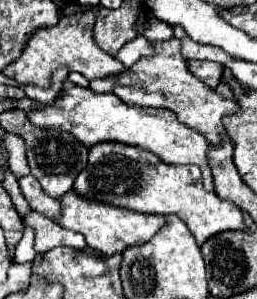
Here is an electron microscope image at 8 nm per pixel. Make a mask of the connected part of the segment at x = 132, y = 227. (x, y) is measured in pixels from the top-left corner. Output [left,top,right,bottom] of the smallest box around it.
[57,191,165,255]

